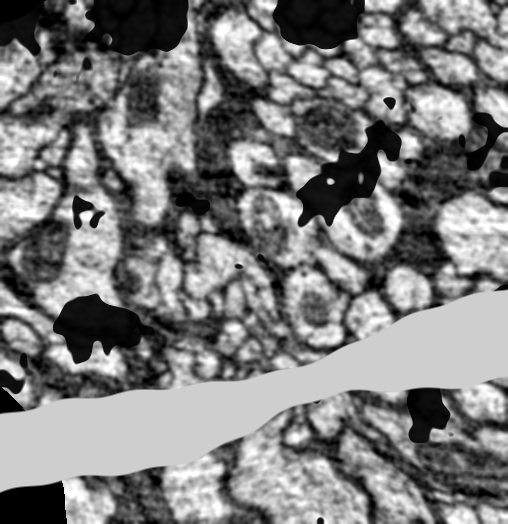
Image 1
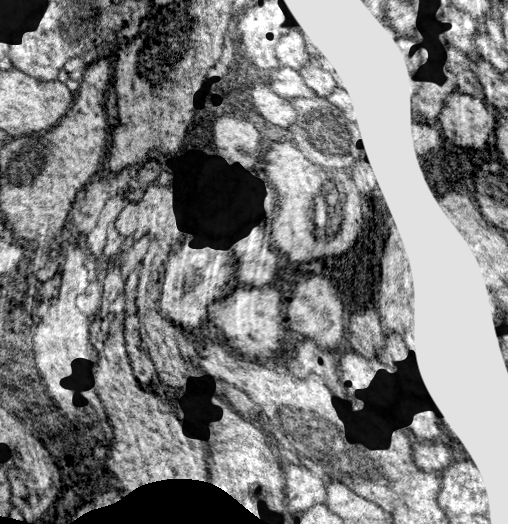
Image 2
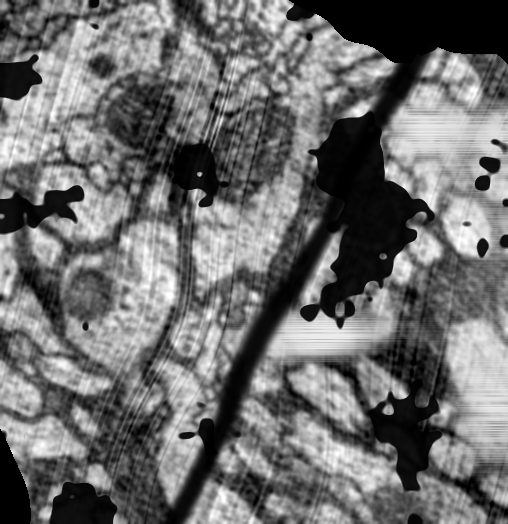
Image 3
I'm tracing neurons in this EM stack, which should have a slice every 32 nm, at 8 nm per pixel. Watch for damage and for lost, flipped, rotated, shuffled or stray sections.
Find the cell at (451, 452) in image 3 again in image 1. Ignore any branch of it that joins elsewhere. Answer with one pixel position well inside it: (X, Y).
(480, 401)

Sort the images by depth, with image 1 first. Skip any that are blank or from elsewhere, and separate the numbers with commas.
1, 2, 3

